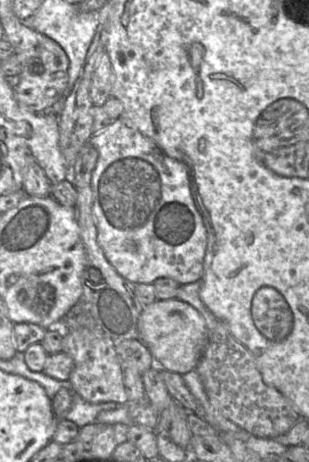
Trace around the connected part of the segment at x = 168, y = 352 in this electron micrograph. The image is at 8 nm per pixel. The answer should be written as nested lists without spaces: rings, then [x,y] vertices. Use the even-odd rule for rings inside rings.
[[[177,298],[156,300],[144,306],[138,321],[138,334],[160,369],[181,375],[196,368],[209,340],[204,317],[190,304]]]

